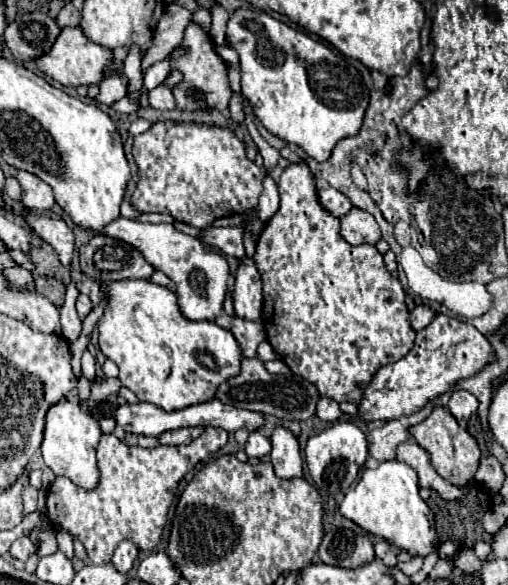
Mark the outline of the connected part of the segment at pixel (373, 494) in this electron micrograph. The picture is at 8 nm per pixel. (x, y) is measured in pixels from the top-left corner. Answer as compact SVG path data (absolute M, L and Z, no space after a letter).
M391 460L381 462L377 468L367 468L359 484L351 486L351 490L345 494L343 502L339 504L339 512L361 526L365 532L385 538L411 556L425 558L437 550L435 516L419 496L415 470L403 462Z

